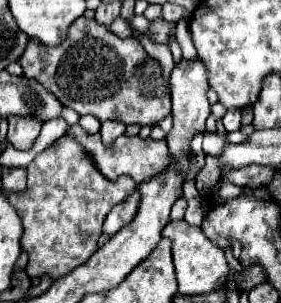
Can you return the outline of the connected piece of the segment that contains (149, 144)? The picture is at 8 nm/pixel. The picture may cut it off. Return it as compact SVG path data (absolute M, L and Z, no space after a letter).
M80 125L68 127L66 135L72 137L72 139L76 139L76 141L82 145L82 149L88 151L88 157L96 163L98 171L100 171L106 179L110 179L110 181L116 181L120 175L130 175L136 183L142 183L144 179L150 179L150 177L158 175L160 171L164 171L166 167L174 165L174 159L170 157L164 139L162 139L162 141L154 141L154 139L142 139L142 137L138 137L138 135L136 135L136 137L126 137L126 135L122 135L122 137L118 137L116 141L112 141L110 145L104 145L98 133L96 133L96 135L88 135L86 129L80 127Z

